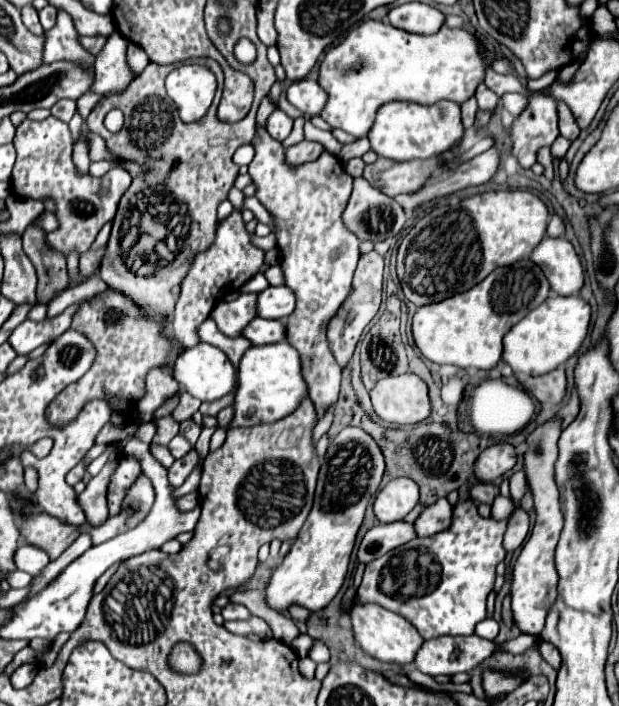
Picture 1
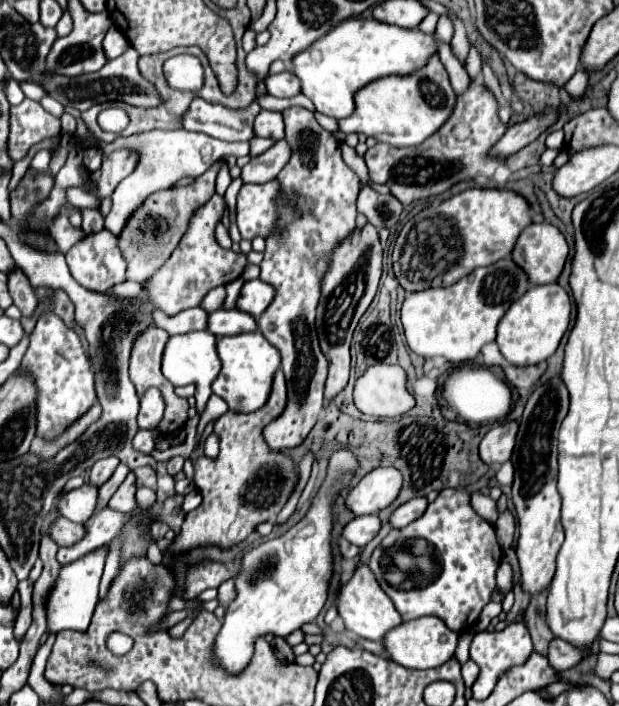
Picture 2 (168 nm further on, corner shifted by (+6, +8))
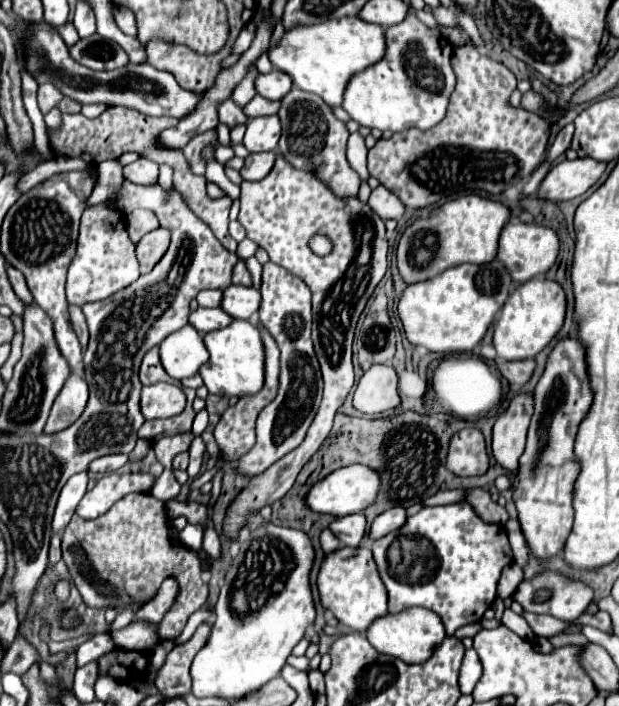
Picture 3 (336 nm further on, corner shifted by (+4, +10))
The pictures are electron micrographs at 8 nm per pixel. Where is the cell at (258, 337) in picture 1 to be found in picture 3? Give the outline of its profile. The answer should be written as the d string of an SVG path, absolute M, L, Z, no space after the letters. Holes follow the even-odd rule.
M198 307L196 311L190 313L188 323L190 323L194 329L198 329L200 333L210 333L210 331L216 331L216 329L222 329L222 327L230 325L230 323L232 323L232 317L226 315L220 307L218 307L218 309Z

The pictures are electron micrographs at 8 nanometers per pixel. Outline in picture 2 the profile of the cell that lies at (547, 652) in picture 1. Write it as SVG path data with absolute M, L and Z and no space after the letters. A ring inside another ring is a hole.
M552 639L550 647L548 647L548 661L552 665L552 669L562 671L562 669L570 669L574 665L578 665L582 661L582 651L578 651L576 647L572 647L570 643L562 641L562 639Z

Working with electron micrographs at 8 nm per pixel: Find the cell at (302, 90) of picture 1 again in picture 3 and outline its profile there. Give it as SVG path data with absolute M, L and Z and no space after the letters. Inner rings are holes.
M274 69L268 75L258 75L258 81L254 81L254 87L256 87L258 95L272 99L272 101L278 101L292 89L292 83L286 73Z

